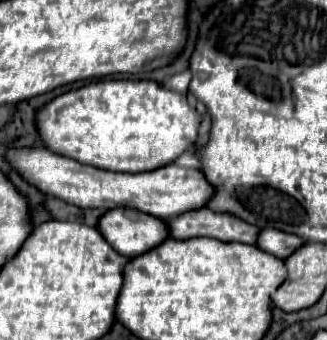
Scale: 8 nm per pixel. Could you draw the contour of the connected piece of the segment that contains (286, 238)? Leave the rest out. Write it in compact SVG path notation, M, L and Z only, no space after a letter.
M262 229L256 239L256 247L260 247L266 253L272 253L274 257L280 257L280 259L294 253L296 247L300 247L302 243L304 241L300 237L278 231L278 229Z

